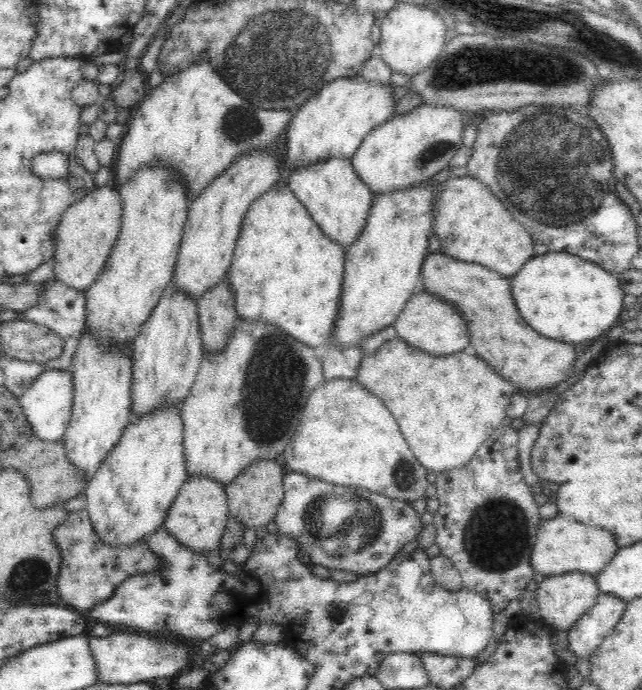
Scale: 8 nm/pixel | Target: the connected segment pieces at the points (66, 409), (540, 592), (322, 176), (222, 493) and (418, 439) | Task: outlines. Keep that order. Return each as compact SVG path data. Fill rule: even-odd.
M50 367L19 396L22 413L34 435L42 441L61 440L68 429L73 406L73 374L64 369Z
M578 571L544 577L539 585L534 586L534 592L542 621L555 631L568 631L584 612L592 608L599 595L595 575Z
M332 158L328 162L310 164L289 174L285 181L296 199L305 206L312 221L320 226L320 231L328 239L342 245L344 250L358 238L366 226L374 196L356 175L350 159Z
M188 476L165 515L163 527L178 541L178 545L208 558L212 552L219 553L229 517L225 486L208 477Z
M397 336L381 344L374 352L365 353L355 379L368 392L384 400L386 408L398 418L398 426L414 457L428 472L436 474L448 469L459 469L467 464L484 441L502 426L507 417L506 407L516 393L515 386L508 379L494 372L472 350L434 356L410 347Z

